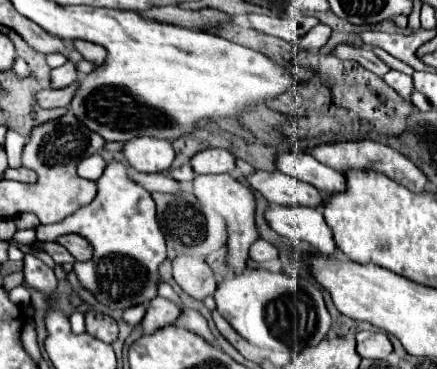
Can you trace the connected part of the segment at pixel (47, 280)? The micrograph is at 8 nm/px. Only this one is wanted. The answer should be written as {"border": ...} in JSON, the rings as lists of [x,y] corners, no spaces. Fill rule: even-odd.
{"border":[[[26,255],[24,257],[24,283],[42,293],[54,293],[58,281],[56,281],[54,271],[46,263],[36,259],[34,255]]]}

